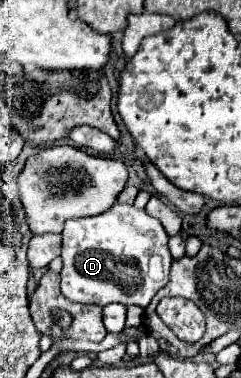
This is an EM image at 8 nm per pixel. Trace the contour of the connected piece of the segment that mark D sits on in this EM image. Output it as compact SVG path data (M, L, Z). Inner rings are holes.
M114 203L110 211L104 211L94 217L68 219L62 231L62 293L76 303L94 303L94 305L138 305L146 309L152 297L166 285L166 277L170 273L170 251L168 251L168 235L162 229L160 221L150 217L144 209L136 209L134 205Z

